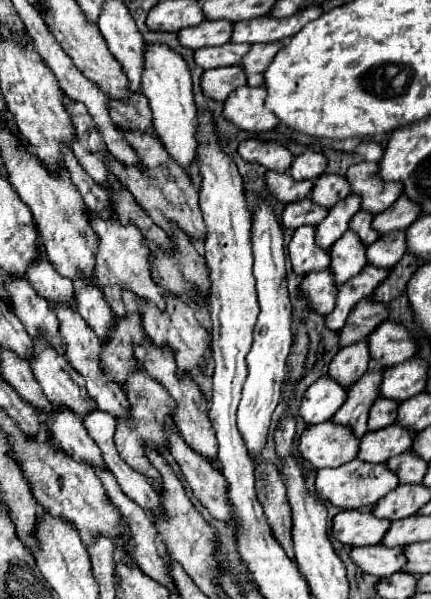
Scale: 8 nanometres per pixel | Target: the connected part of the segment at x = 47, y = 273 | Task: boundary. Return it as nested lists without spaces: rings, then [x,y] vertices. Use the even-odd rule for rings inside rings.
[[[38,250],[36,258],[26,270],[26,278],[32,284],[32,288],[46,300],[68,302],[74,306],[72,282],[66,280],[64,276],[58,276],[58,272],[54,272],[54,266],[50,266],[50,260],[46,258],[44,250]]]

